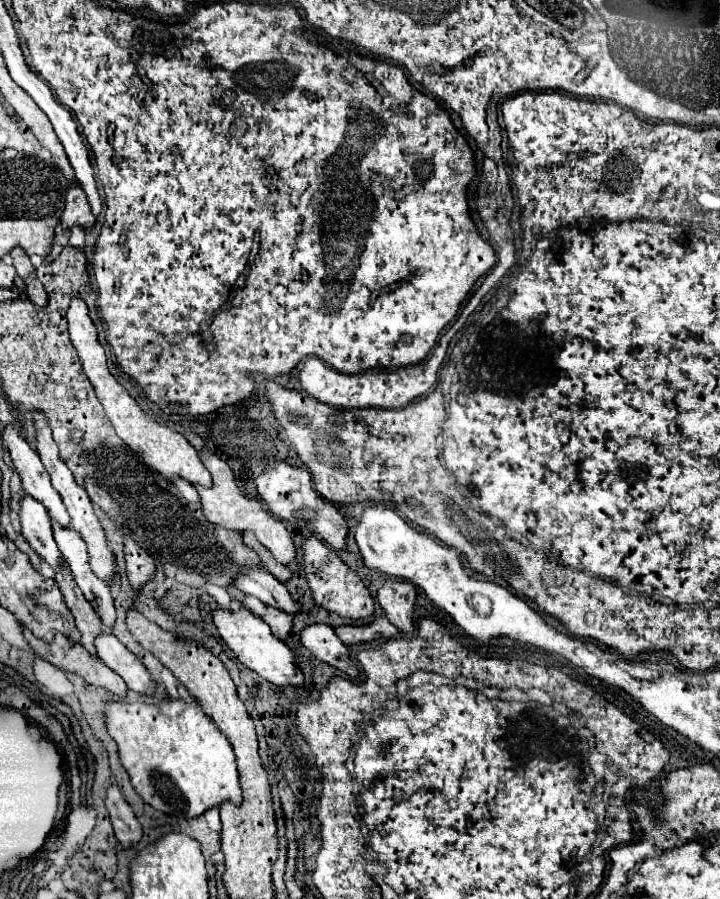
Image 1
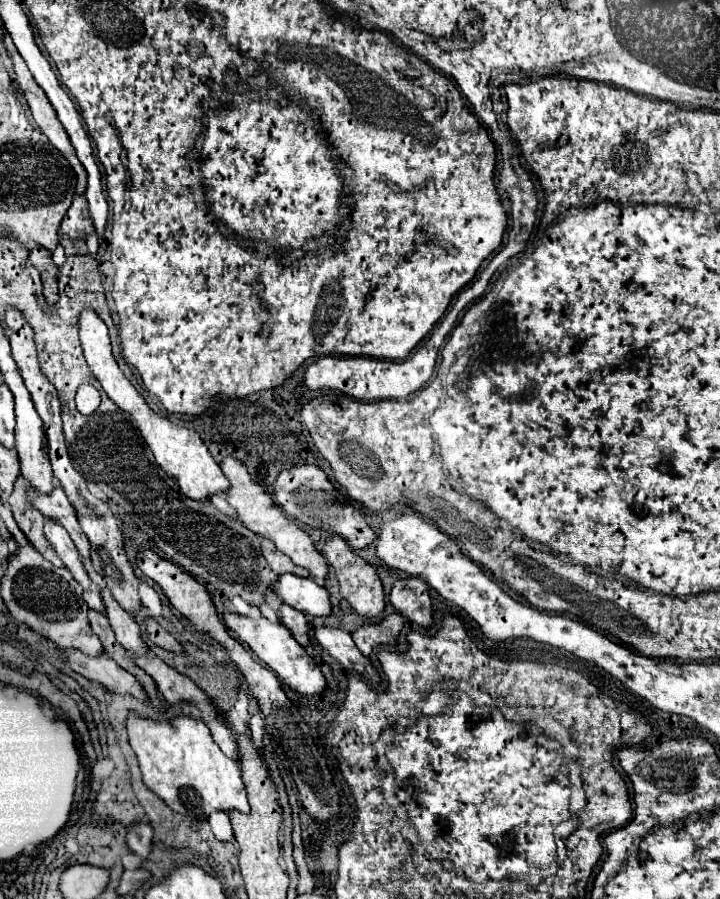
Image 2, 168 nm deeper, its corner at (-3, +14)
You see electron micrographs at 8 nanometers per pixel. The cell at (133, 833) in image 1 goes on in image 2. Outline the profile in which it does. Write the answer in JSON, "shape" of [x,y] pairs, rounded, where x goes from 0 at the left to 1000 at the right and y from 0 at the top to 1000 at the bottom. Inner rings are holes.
{"shape":[[[194,914],[194,917],[189,917],[189,919],[178,925],[175,934],[178,934],[181,945],[200,957],[200,954],[208,950],[208,945],[211,945],[211,930],[214,930],[211,919],[208,919],[206,914]]]}

